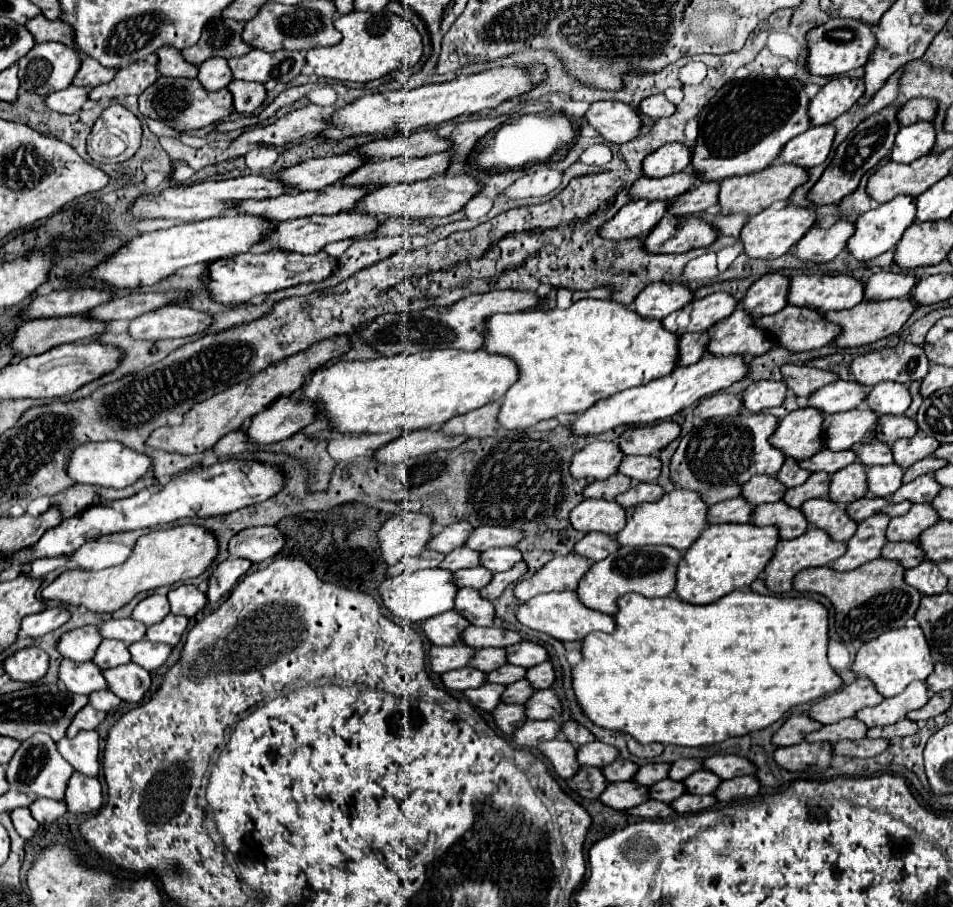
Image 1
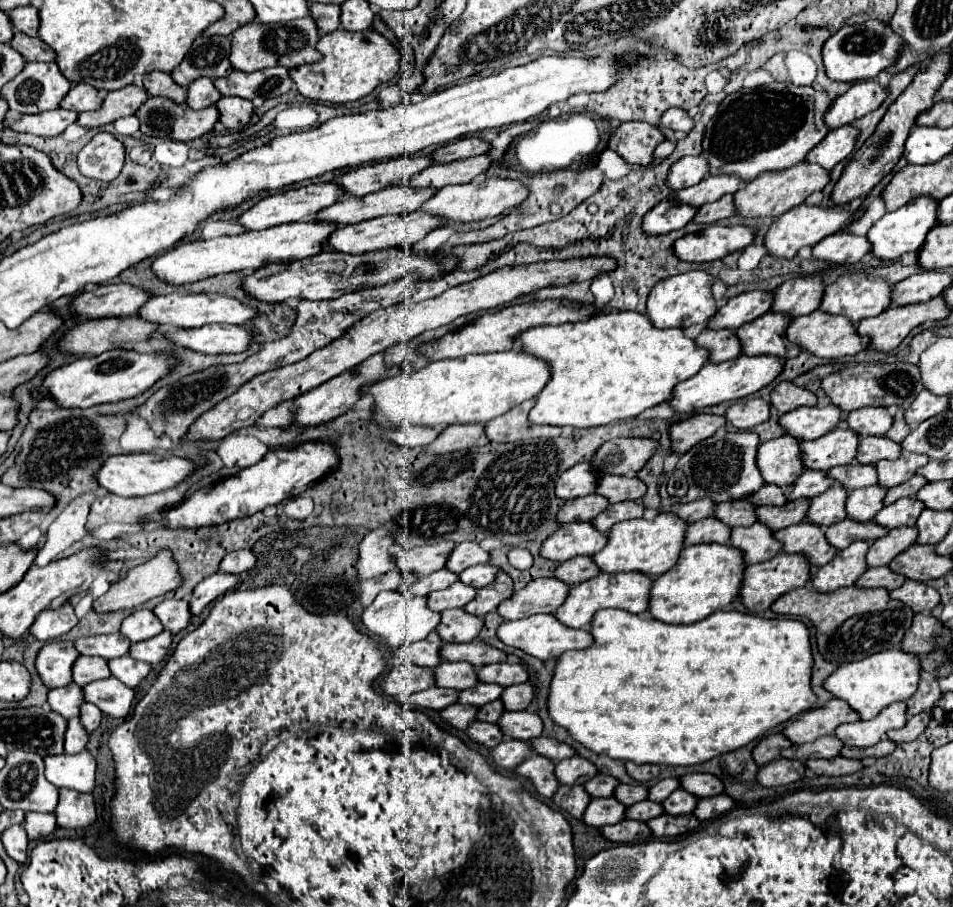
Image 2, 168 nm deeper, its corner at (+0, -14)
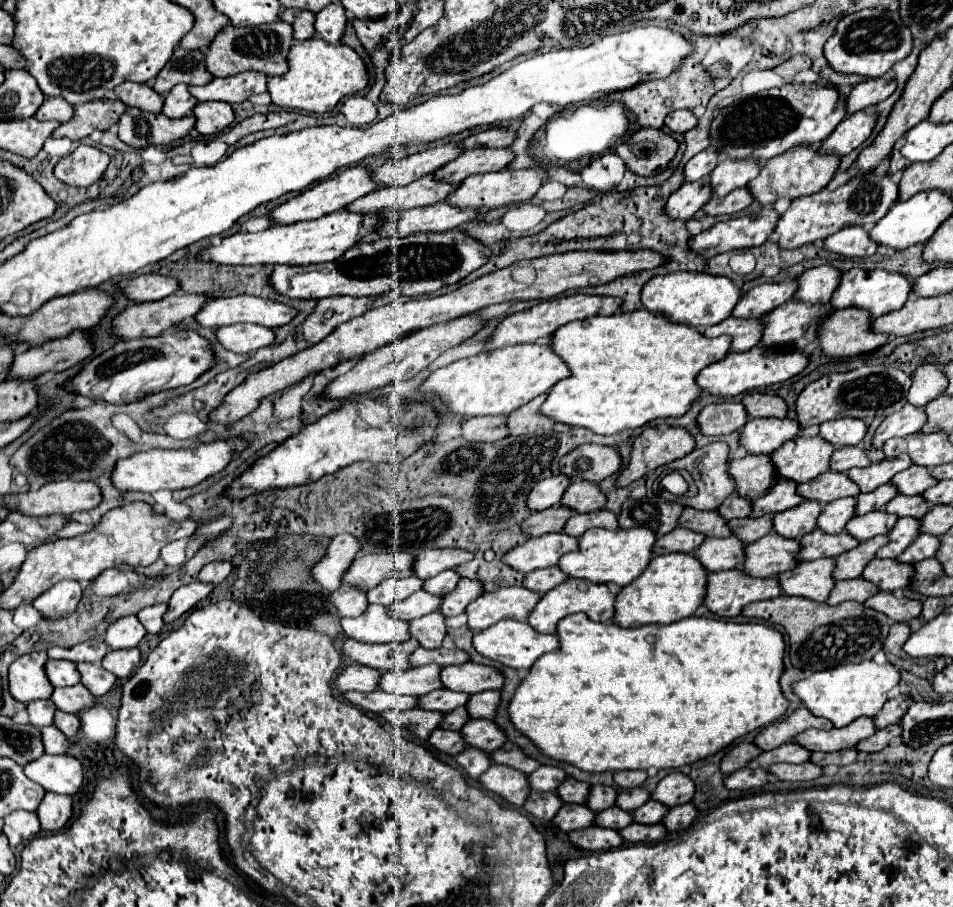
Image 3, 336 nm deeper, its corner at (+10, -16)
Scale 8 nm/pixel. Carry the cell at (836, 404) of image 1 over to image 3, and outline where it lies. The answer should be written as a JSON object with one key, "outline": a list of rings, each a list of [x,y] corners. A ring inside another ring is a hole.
{"outline":[[[749,418],[747,424],[739,430],[739,444],[747,450],[747,454],[771,454],[785,440],[799,434],[797,420],[765,420],[765,418]]]}

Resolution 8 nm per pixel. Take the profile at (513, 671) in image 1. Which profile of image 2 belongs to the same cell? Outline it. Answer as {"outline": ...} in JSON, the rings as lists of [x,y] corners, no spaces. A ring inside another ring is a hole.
{"outline":[[[479,682],[477,686],[469,688],[469,690],[463,690],[459,694],[459,702],[461,704],[471,704],[471,706],[485,706],[493,700],[499,700],[501,694],[503,694],[503,686],[497,686],[497,684],[483,684]]]}

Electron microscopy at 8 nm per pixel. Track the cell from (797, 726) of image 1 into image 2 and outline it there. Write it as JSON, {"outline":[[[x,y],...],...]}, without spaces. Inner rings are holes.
{"outline":[[[773,734],[773,736],[761,740],[761,742],[755,746],[753,758],[755,758],[755,762],[757,762],[759,766],[765,766],[765,764],[769,764],[771,760],[779,758],[781,750],[791,748],[791,746],[793,746],[793,742],[791,742],[787,736],[783,736],[783,734]]]}

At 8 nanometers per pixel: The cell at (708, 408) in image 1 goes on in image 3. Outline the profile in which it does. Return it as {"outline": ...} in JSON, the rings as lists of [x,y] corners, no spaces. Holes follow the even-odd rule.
{"outline":[[[645,428],[633,442],[627,468],[615,480],[617,488],[625,488],[645,476],[645,470],[655,470],[667,462],[687,456],[695,448],[693,438],[683,428]]]}

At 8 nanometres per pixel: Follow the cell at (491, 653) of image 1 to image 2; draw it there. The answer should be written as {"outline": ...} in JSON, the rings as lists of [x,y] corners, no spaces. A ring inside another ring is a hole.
{"outline":[[[443,662],[443,666],[435,668],[435,680],[437,686],[457,688],[457,690],[467,690],[479,684],[475,666],[467,662]]]}

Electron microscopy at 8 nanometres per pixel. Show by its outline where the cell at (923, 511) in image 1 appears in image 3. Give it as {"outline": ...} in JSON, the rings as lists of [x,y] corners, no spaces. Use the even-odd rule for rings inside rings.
{"outline":[[[875,536],[871,540],[859,542],[859,546],[851,548],[849,552],[843,552],[837,560],[835,560],[835,570],[833,570],[833,578],[835,580],[851,580],[851,578],[859,578],[863,568],[875,558],[877,548],[881,548],[885,544],[887,536]]]}

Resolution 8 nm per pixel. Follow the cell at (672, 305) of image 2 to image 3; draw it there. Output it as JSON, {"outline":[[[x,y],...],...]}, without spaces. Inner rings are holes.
{"outline":[[[673,272],[651,278],[641,292],[641,302],[649,312],[667,314],[673,322],[683,322],[693,328],[705,330],[729,318],[741,296],[743,296],[741,288],[737,288],[735,282],[725,276],[711,276],[699,272]]]}

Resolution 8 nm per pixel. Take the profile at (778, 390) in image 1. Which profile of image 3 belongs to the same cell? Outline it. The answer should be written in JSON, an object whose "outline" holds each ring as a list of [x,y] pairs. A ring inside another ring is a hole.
{"outline":[[[729,402],[729,404],[709,404],[697,416],[697,426],[705,436],[721,436],[731,434],[745,424],[747,412],[743,404]]]}

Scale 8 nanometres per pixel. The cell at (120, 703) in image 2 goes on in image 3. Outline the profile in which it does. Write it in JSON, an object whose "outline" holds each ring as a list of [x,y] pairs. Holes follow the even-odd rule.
{"outline":[[[81,684],[71,686],[71,688],[55,688],[49,700],[55,704],[57,710],[69,712],[69,714],[75,714],[95,702],[95,698],[89,696],[89,692],[81,688]]]}

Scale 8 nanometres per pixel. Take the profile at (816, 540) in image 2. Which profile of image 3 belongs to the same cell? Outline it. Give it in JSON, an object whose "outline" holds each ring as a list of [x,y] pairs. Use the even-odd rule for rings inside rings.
{"outline":[[[775,532],[759,538],[745,546],[745,562],[743,572],[755,578],[767,578],[771,574],[787,572],[789,568],[797,566],[797,542],[785,540]]]}

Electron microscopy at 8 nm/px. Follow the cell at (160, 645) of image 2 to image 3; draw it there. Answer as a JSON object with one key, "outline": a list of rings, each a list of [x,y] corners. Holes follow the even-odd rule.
{"outline":[[[137,648],[133,650],[109,650],[105,654],[105,658],[101,660],[101,666],[105,670],[109,670],[111,674],[115,674],[117,678],[129,678],[131,672],[135,670],[135,666],[139,664],[141,654]]]}

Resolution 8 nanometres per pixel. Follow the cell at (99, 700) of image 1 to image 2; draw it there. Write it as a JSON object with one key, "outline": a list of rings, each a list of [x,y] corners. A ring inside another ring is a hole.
{"outline":[[[87,702],[87,704],[81,706],[79,718],[81,718],[81,724],[83,724],[89,732],[93,732],[93,730],[99,728],[99,724],[101,724],[101,720],[103,720],[103,712],[101,712],[95,704],[89,704],[89,702]]]}

